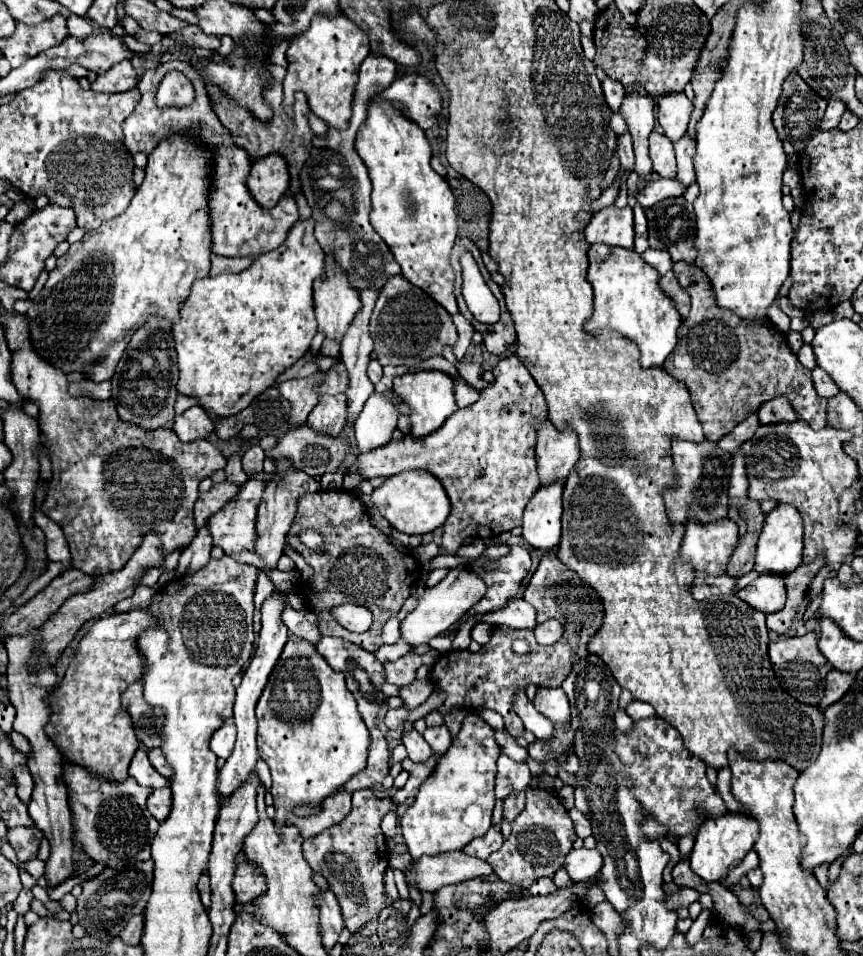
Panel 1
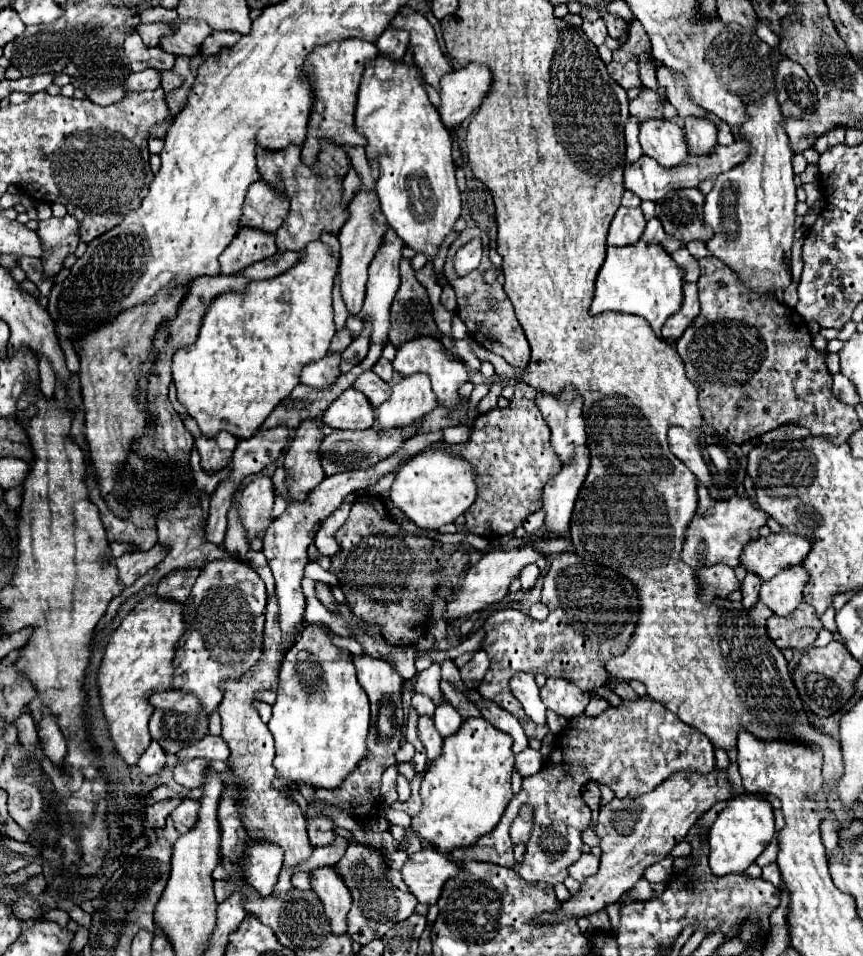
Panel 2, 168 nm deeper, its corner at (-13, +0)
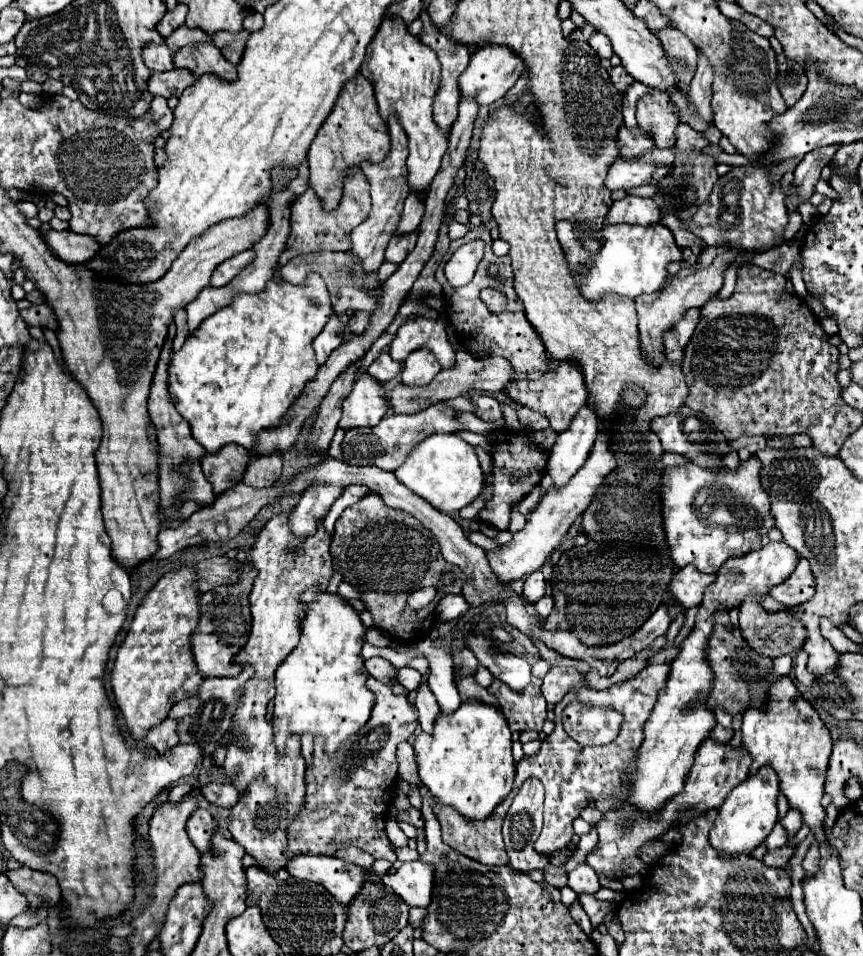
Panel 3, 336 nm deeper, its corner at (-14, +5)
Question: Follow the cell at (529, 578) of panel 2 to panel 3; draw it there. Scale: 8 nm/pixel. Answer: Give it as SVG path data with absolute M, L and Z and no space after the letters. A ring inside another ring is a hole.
M534 571L524 581L524 595L530 603L536 603L544 595L544 575L542 571Z

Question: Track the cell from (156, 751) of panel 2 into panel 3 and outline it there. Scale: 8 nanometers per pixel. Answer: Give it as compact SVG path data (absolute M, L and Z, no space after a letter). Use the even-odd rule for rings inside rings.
M164 719L160 725L156 725L148 735L146 735L146 745L156 749L158 753L166 753L170 747L178 745L178 735L176 735L176 723L170 719Z

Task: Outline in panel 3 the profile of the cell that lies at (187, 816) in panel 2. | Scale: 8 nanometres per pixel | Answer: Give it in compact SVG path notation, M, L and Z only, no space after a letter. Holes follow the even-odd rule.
M196 809L186 823L188 837L200 849L200 853L206 853L210 849L210 837L214 829L216 829L216 821L206 809Z

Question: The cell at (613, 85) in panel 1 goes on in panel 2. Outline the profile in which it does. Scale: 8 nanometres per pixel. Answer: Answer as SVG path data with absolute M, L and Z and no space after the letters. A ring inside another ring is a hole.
M645 90L639 98L631 100L629 110L631 110L631 116L639 120L647 120L647 118L671 120L677 116L677 110L667 100L661 100L655 90Z

